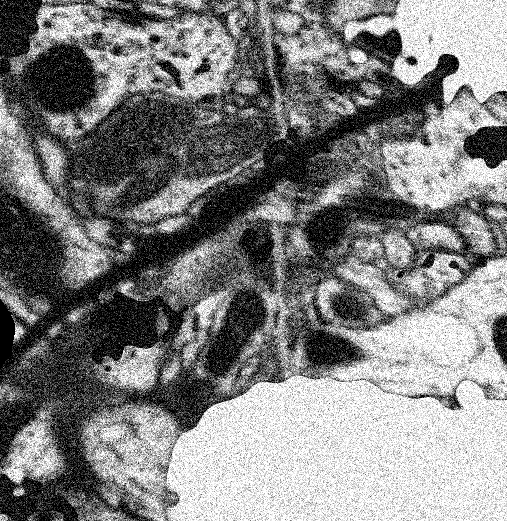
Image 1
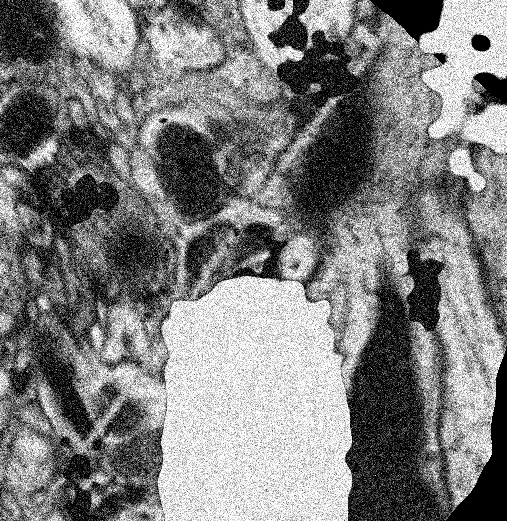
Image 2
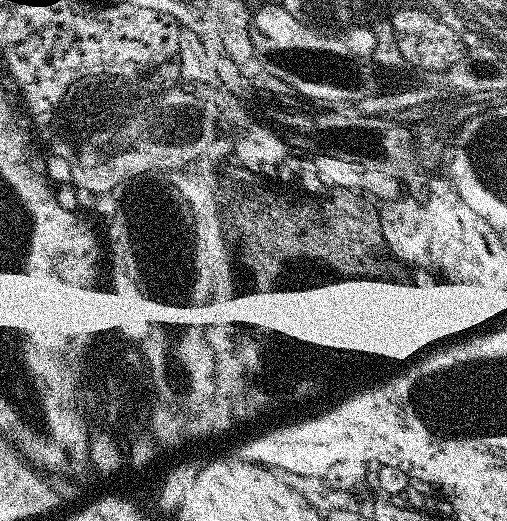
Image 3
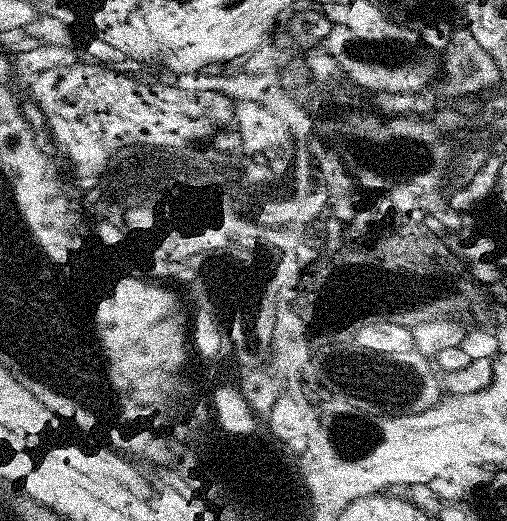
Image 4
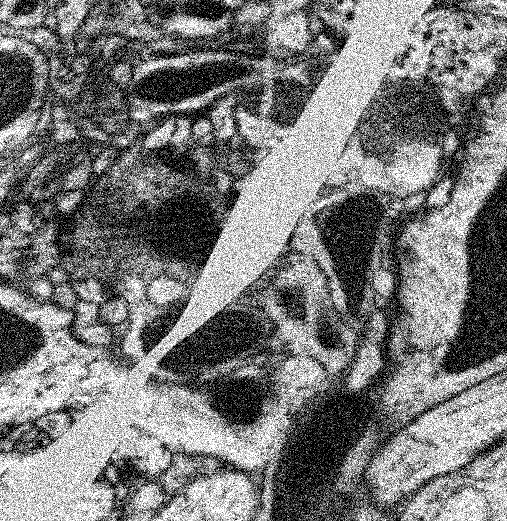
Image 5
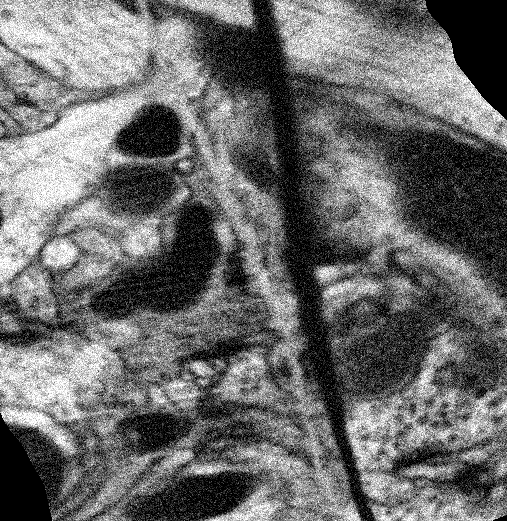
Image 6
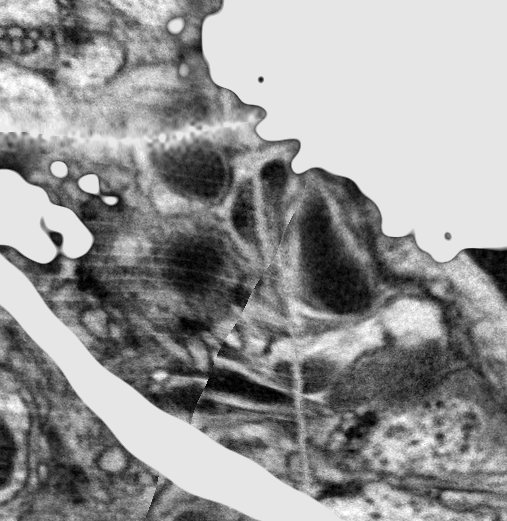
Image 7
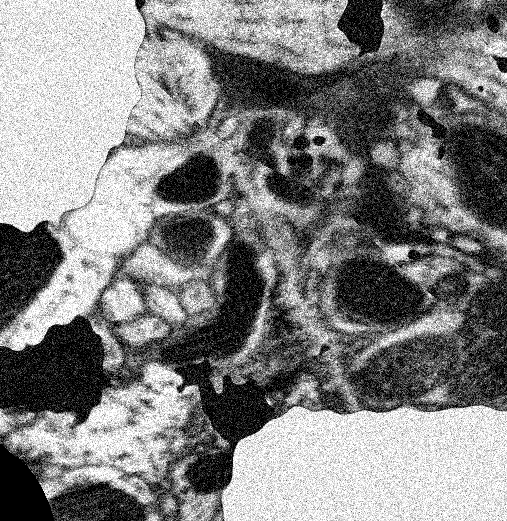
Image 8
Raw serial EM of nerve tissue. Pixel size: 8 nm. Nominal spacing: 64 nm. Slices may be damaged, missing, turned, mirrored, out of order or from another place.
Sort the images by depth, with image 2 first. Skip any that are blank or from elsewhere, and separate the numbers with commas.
2, 7, 5, 4, 3, 6, 8, 1

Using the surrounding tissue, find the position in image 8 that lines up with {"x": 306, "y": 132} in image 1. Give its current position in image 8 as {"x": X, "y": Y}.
{"x": 318, "y": 396}

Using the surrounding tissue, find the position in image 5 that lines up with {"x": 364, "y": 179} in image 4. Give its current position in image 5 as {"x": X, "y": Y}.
{"x": 196, "y": 102}

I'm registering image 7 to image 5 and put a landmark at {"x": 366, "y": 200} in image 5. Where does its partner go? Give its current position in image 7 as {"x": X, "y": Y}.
{"x": 360, "y": 306}

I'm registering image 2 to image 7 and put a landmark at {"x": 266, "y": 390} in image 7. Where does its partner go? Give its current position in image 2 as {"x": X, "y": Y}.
{"x": 78, "y": 405}

